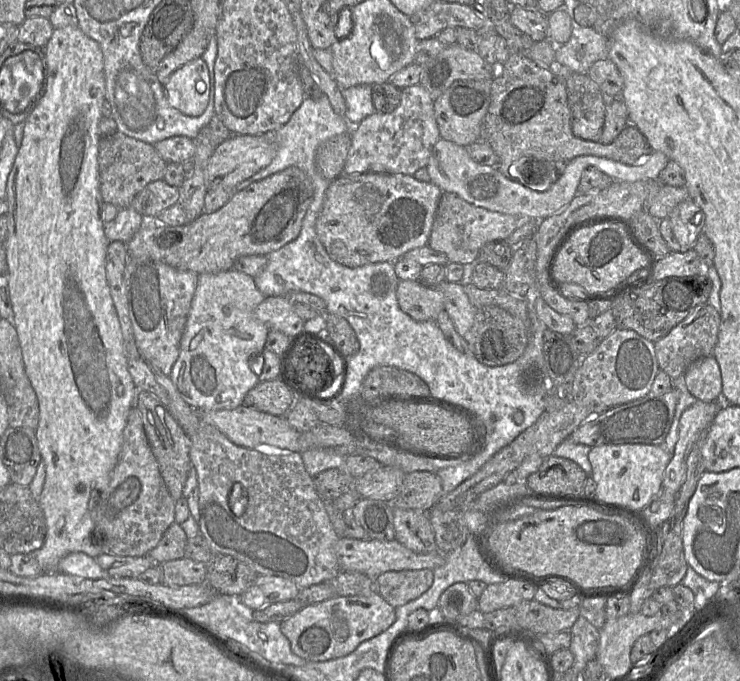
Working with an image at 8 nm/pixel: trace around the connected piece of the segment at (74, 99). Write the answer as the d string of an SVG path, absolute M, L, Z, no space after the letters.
M66 26L53 30L52 36L44 47L45 81L37 99L32 105L27 118L23 121L24 133L21 145L15 158L6 185L6 200L8 203L8 235L3 243L7 261L9 294L13 309L13 325L18 334L26 374L37 394L39 402L39 424L35 430L42 461L46 465L46 477L43 491L38 499L46 524L47 535L43 546L32 555L38 561L43 572L57 572L61 559L70 553L83 552L93 558L102 553L100 546L92 545L92 533L95 528L95 508L102 493L109 484L110 476L115 468L123 446L123 433L128 416L134 404L137 391L134 380L128 370L125 355L123 334L115 309L106 276L106 256L109 241L105 234L105 224L102 220L104 200L100 192L100 177L98 151L101 134L99 122L102 119L101 108L105 99L106 84L104 75L104 59L99 44L85 35L79 26Z

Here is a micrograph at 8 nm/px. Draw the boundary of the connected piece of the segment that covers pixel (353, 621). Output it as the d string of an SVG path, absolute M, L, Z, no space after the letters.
M374 591L369 595L339 596L300 609L280 623L292 652L306 661L344 657L362 642L387 630L396 620L395 608Z

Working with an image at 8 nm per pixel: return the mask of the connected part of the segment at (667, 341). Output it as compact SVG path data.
M708 303L699 305L666 336L654 343L658 365L672 380L682 379L687 368L697 359L713 356L718 341L720 313Z

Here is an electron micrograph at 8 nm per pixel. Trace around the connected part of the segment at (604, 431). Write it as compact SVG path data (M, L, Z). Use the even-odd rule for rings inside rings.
M672 388L662 395L647 395L609 408L581 424L567 439L590 447L626 443L660 445L671 428L677 401L678 392Z

